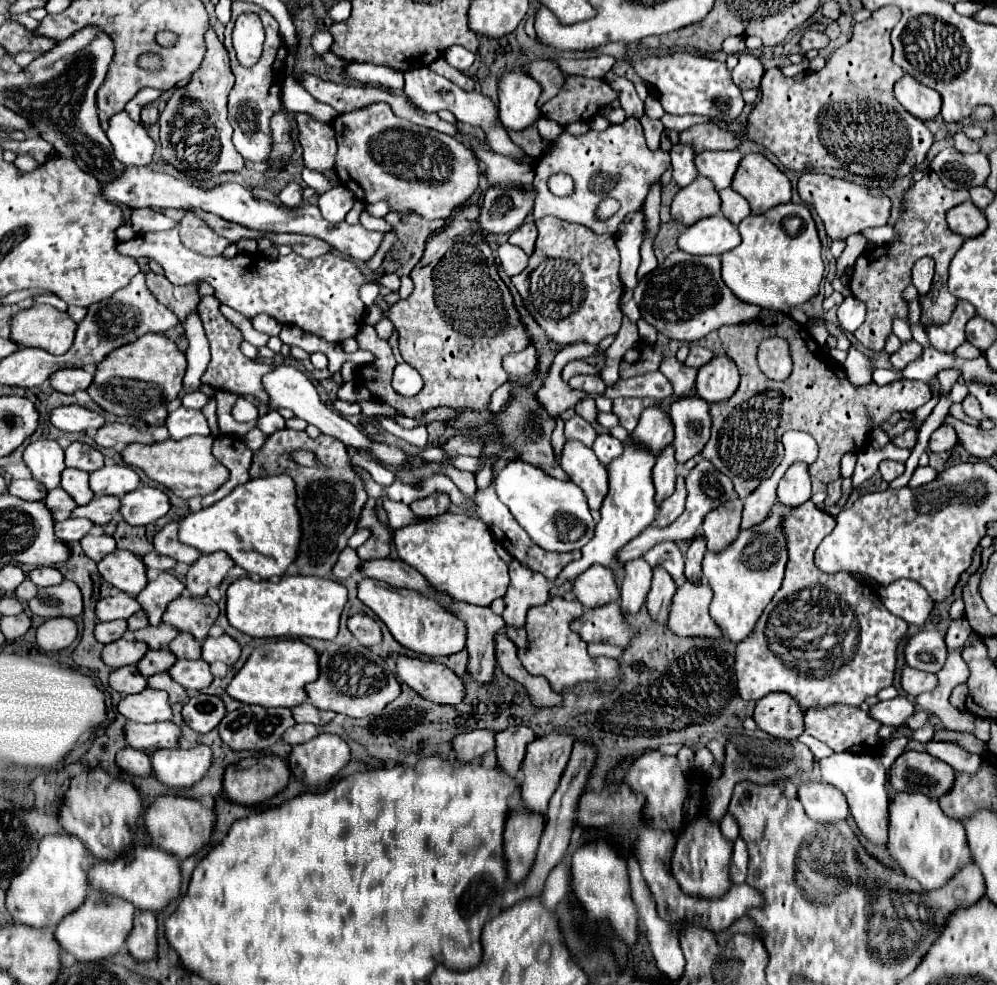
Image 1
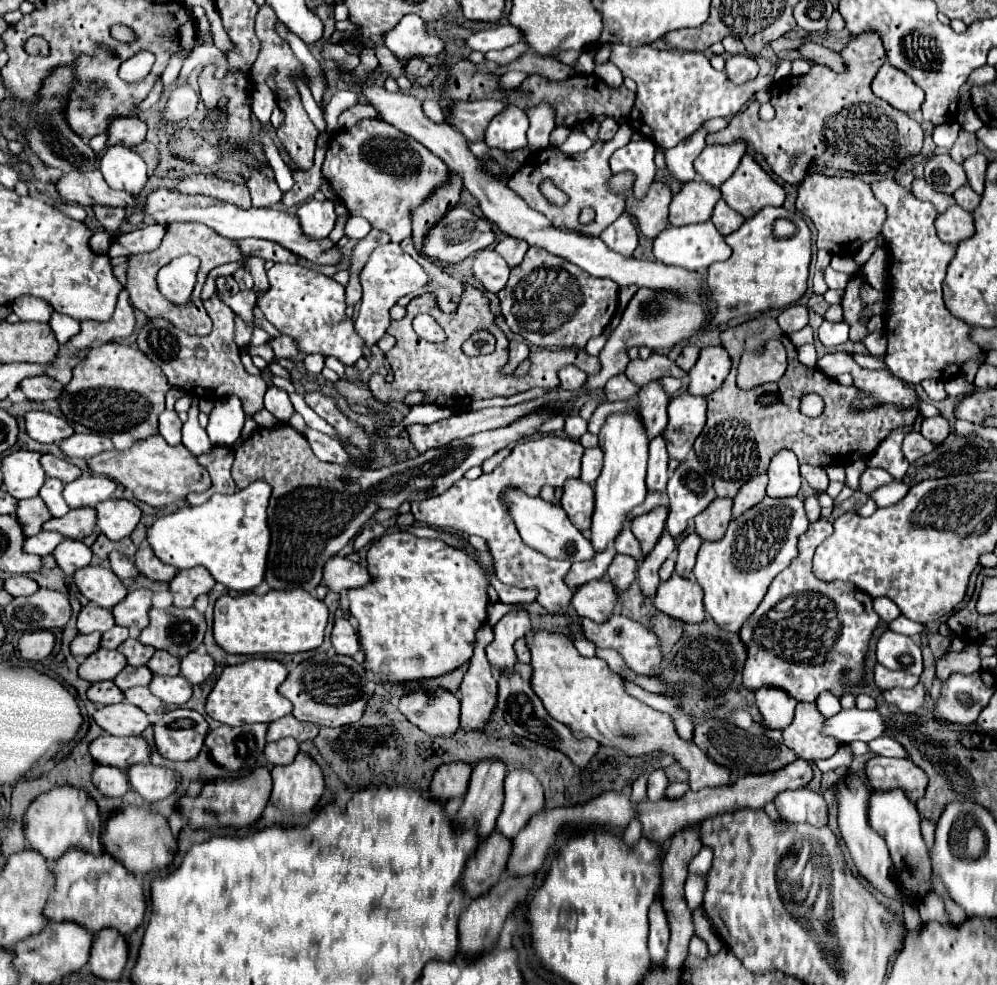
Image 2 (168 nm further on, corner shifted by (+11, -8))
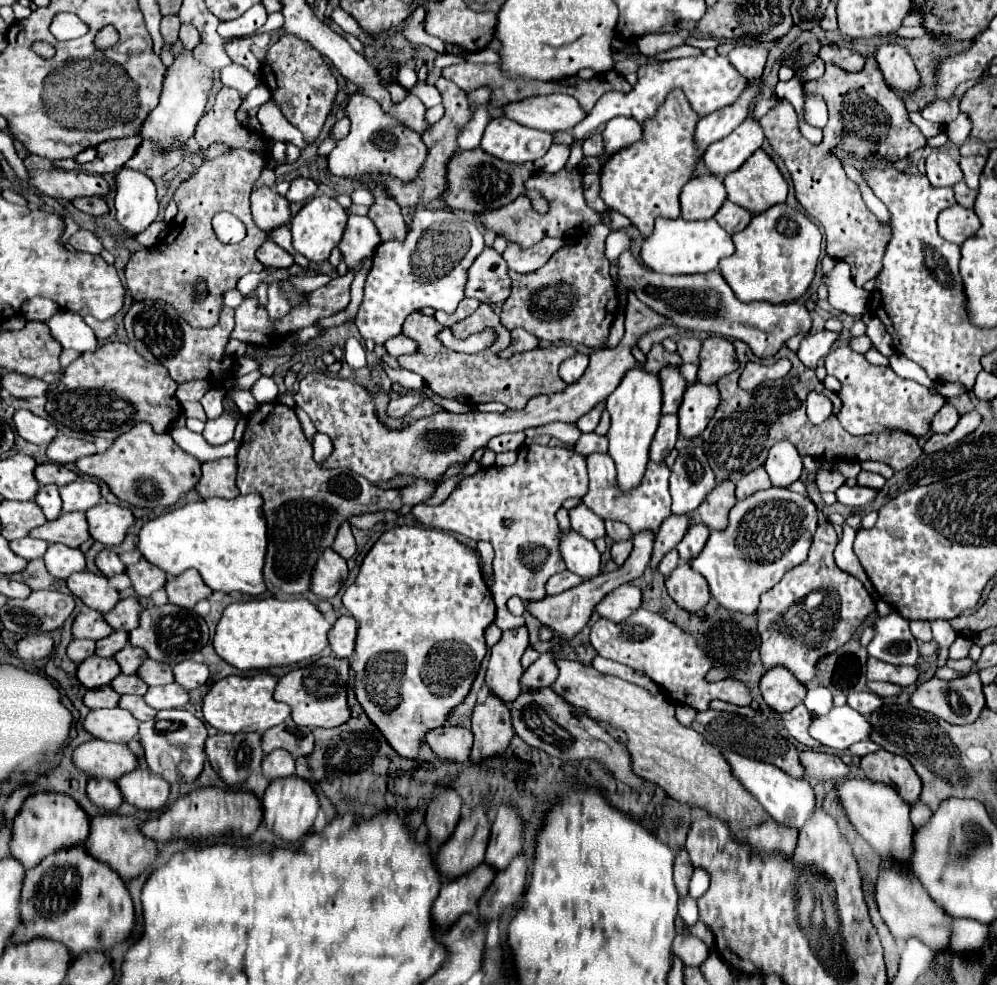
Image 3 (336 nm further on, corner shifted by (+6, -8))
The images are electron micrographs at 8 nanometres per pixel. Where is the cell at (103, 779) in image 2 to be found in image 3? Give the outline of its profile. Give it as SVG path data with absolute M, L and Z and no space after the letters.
M92 778L88 780L86 794L92 804L96 804L104 812L116 812L122 804L120 790L116 790L116 782L108 782L104 778Z

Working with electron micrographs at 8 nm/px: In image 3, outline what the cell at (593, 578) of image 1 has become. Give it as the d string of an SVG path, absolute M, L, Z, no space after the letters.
M624 584L618 590L614 590L612 594L608 594L608 598L604 598L604 602L600 602L600 606L596 606L596 612L604 618L608 616L614 622L622 622L640 608L640 602L642 602L640 588L636 588L632 584Z

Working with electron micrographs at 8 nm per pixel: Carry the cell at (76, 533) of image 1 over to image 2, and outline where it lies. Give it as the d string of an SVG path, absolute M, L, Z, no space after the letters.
M39 532L37 536L27 538L25 542L25 550L31 554L39 554L39 556L47 556L51 554L51 550L55 550L59 544L63 542L63 536L59 532Z

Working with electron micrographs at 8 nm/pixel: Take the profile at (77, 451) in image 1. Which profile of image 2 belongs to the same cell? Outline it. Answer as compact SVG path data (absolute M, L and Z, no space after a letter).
M43 454L43 456L41 456L41 466L45 468L45 472L47 472L49 476L59 478L59 480L63 480L65 484L71 482L71 480L77 480L77 478L83 474L81 468L77 468L75 464L67 462L67 460L61 460L61 458L53 456L53 454Z

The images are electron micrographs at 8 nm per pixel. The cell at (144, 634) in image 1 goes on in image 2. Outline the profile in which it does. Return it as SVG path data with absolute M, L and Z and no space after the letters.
M133 638L125 640L117 650L125 654L127 664L131 664L131 666L143 666L155 654L153 646L145 646L145 644L141 644L139 640L133 640Z

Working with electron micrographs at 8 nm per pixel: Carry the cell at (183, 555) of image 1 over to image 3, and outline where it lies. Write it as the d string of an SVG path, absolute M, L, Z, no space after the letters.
M144 558L138 564L128 566L126 576L132 580L132 588L138 598L148 598L152 592L164 588L166 584L166 574L150 562L144 562Z

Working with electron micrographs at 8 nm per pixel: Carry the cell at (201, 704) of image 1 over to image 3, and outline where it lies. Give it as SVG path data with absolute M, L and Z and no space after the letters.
M160 710L148 722L140 724L138 740L144 750L148 768L166 782L194 782L204 766L204 742L208 738L206 726L188 710Z

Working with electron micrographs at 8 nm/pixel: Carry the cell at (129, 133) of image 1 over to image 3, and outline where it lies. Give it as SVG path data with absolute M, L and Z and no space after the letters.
M120 168L116 172L116 222L126 236L144 232L158 216L156 186L144 174Z

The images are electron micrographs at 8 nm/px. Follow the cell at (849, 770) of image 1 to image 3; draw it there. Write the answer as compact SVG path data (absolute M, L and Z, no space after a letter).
M894 868L878 870L876 902L880 908L880 916L884 924L890 928L894 938L902 938L902 940L918 938L934 952L942 952L950 948L950 938L952 938L950 918L944 914L944 910L940 910L940 906L932 902L932 898L928 898L928 892L922 890L922 886L912 886L912 882L906 882L900 874L896 874Z

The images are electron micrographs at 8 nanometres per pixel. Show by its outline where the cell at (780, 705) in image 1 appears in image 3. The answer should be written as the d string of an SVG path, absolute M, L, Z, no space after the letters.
M784 666L770 668L760 680L760 692L770 708L776 712L788 712L804 702L806 688Z

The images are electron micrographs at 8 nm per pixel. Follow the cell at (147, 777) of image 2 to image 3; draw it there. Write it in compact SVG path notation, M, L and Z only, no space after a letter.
M132 770L118 780L122 798L144 812L158 812L166 806L170 784L150 770Z

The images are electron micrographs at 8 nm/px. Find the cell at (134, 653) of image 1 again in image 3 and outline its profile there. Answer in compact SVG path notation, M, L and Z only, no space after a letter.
M90 656L84 662L80 662L76 670L76 678L88 690L110 684L118 674L120 668L116 666L114 658L96 658L96 656Z

